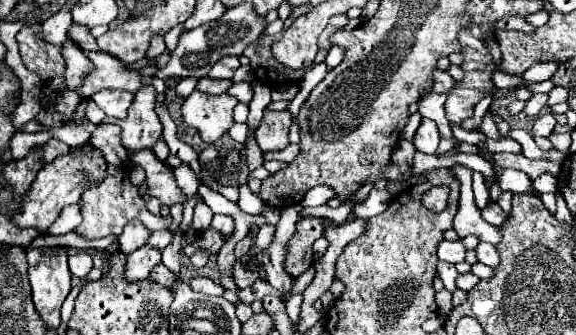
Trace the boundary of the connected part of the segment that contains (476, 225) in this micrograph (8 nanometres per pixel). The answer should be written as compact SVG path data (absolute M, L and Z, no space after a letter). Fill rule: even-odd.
M454 166L454 172L462 184L460 188L460 202L458 202L458 214L454 216L454 230L460 238L474 234L484 242L490 242L496 246L500 242L500 230L488 222L482 220L480 210L474 204L472 194L472 170L466 166Z

